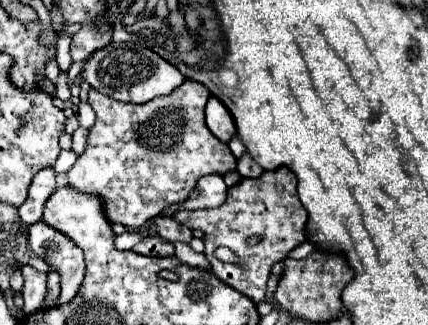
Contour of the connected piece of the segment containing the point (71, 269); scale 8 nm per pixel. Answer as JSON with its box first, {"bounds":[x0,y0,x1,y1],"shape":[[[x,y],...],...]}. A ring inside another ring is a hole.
{"bounds":[29,222,85,306],"shape":[[[45,222],[29,226],[29,246],[35,256],[47,260],[61,276],[61,294],[55,300],[55,306],[71,302],[85,276],[83,252],[65,234]]]}

